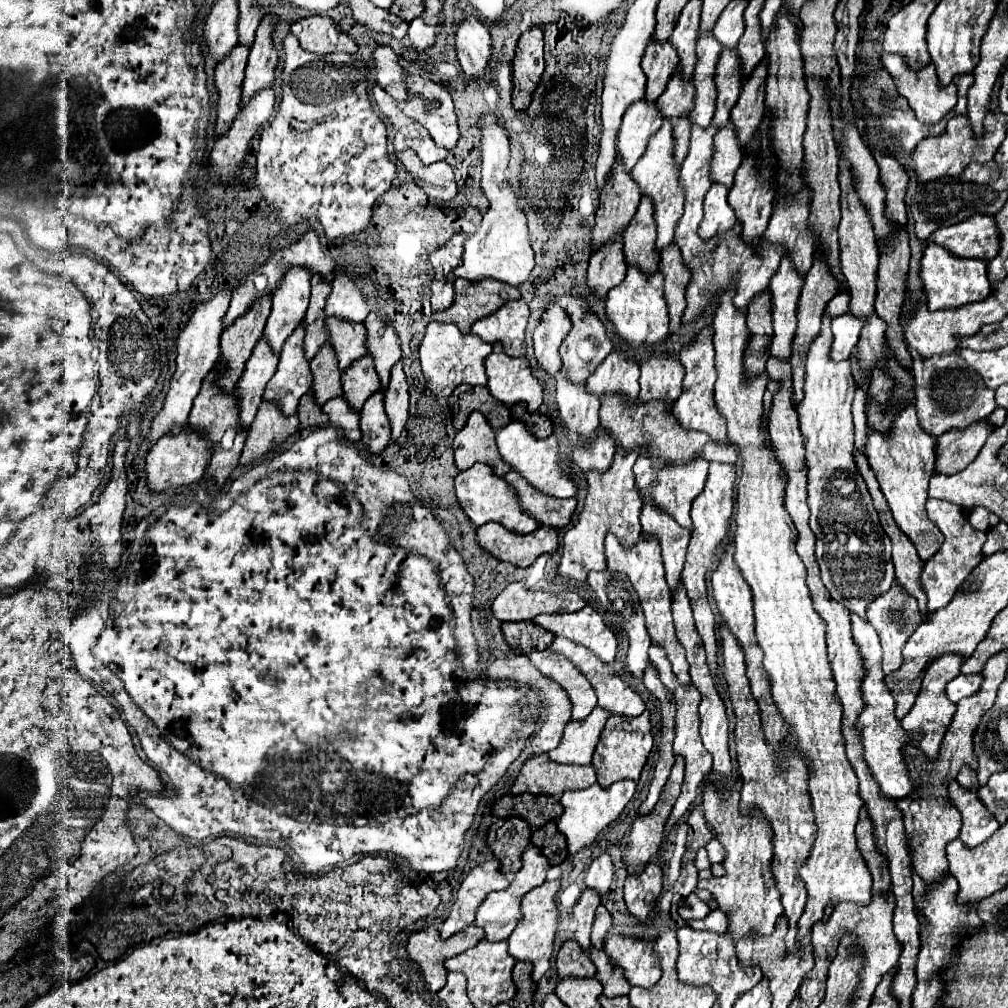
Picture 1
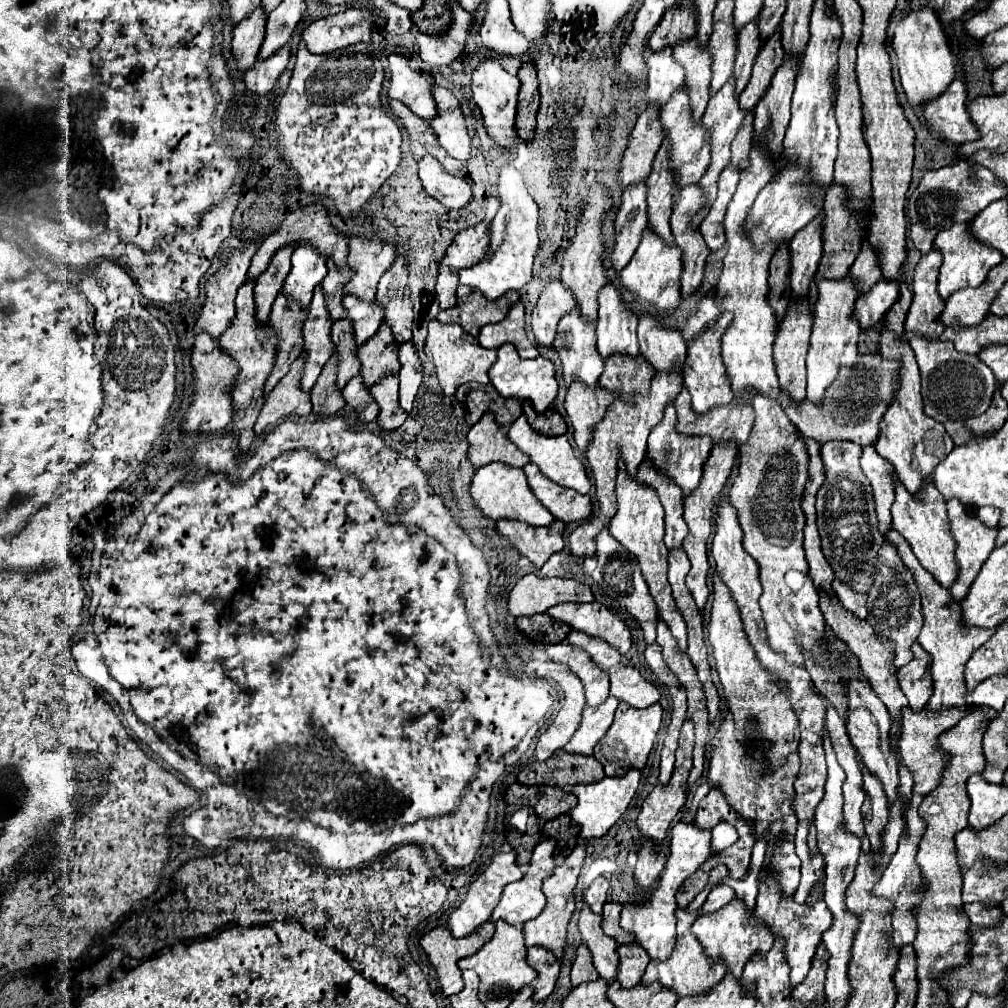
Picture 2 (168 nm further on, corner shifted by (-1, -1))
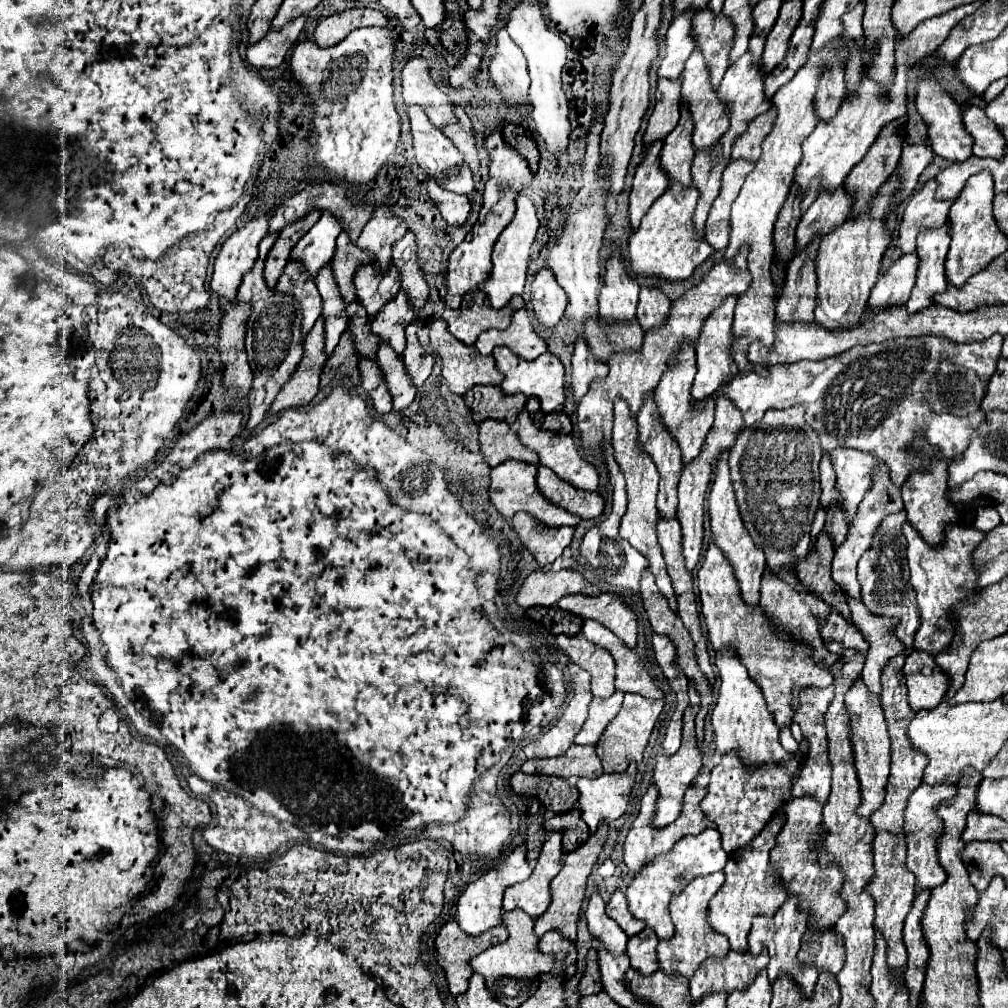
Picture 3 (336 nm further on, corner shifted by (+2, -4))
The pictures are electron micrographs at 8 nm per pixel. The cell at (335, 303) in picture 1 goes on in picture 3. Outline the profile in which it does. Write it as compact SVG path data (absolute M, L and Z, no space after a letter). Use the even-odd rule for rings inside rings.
M380 205L372 219L362 229L356 245L368 253L374 253L376 269L390 265L390 255L394 243L406 235L406 225L396 219L384 205Z

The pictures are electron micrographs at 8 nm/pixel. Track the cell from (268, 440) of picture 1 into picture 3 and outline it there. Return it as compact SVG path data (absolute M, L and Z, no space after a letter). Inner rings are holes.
M320 317L304 339L304 359L300 367L296 367L292 379L288 379L288 383L280 389L268 415L276 415L284 409L306 407L318 393L318 377L324 363L324 321Z

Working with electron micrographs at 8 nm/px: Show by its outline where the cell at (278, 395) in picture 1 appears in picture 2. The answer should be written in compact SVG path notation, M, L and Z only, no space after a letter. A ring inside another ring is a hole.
M321 284L313 292L313 300L309 304L309 318L303 328L303 354L307 356L307 364L303 368L303 388L311 390L321 374L325 362L335 352L335 344L331 340L331 316L325 308L325 296Z

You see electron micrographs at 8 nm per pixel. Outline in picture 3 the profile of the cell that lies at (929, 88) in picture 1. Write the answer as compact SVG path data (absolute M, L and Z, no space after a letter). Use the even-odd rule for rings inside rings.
M962 105L960 109L962 109L962 125L968 131L968 135L974 139L972 153L976 157L1002 159L1006 141L996 129L996 125L976 105Z

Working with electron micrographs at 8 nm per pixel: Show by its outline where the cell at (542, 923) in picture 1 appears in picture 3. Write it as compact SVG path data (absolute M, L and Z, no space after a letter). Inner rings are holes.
M604 823L604 825L600 825L600 827L596 829L596 833L590 835L590 839L588 839L584 845L580 845L576 851L572 851L572 853L568 853L568 855L564 857L564 867L562 867L562 871L560 871L560 873L552 879L552 883L550 883L552 903L550 903L550 907L546 909L546 913L540 915L540 917L534 921L534 931L536 931L538 937L542 937L542 935L548 933L548 931L558 931L560 935L564 935L564 939L568 939L568 941L572 941L572 943L576 941L576 921L578 921L578 911L580 911L580 907L582 907L582 899L584 899L584 893L586 893L586 879L588 879L588 875L590 875L590 869L592 869L592 865L594 865L600 849L602 849L602 845L604 845L604 841L606 841L606 833L608 833L608 825Z

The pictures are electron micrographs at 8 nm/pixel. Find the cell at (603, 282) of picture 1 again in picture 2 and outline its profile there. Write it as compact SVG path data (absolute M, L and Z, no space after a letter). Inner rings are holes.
M643 180L631 184L623 192L623 204L615 220L617 238L611 260L617 272L621 272L635 254L635 248L639 246L645 228L647 228L647 182Z

